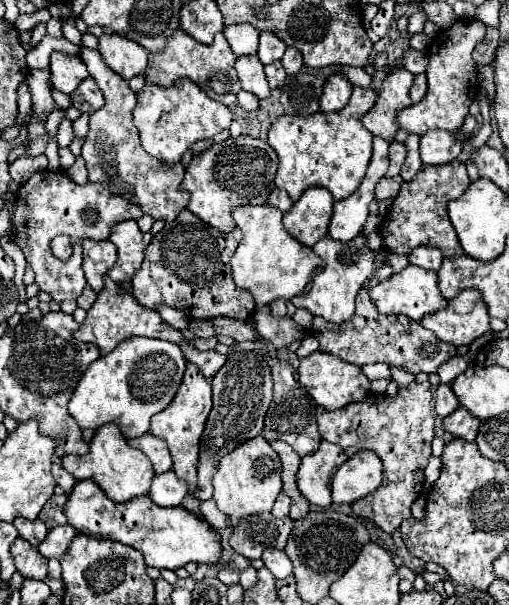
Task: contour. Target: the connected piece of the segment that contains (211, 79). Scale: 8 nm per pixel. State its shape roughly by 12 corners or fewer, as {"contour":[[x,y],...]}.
{"contour":[[180,29],[150,53],[144,79],[188,77],[210,99],[236,105],[240,81],[222,33],[202,45]]}

